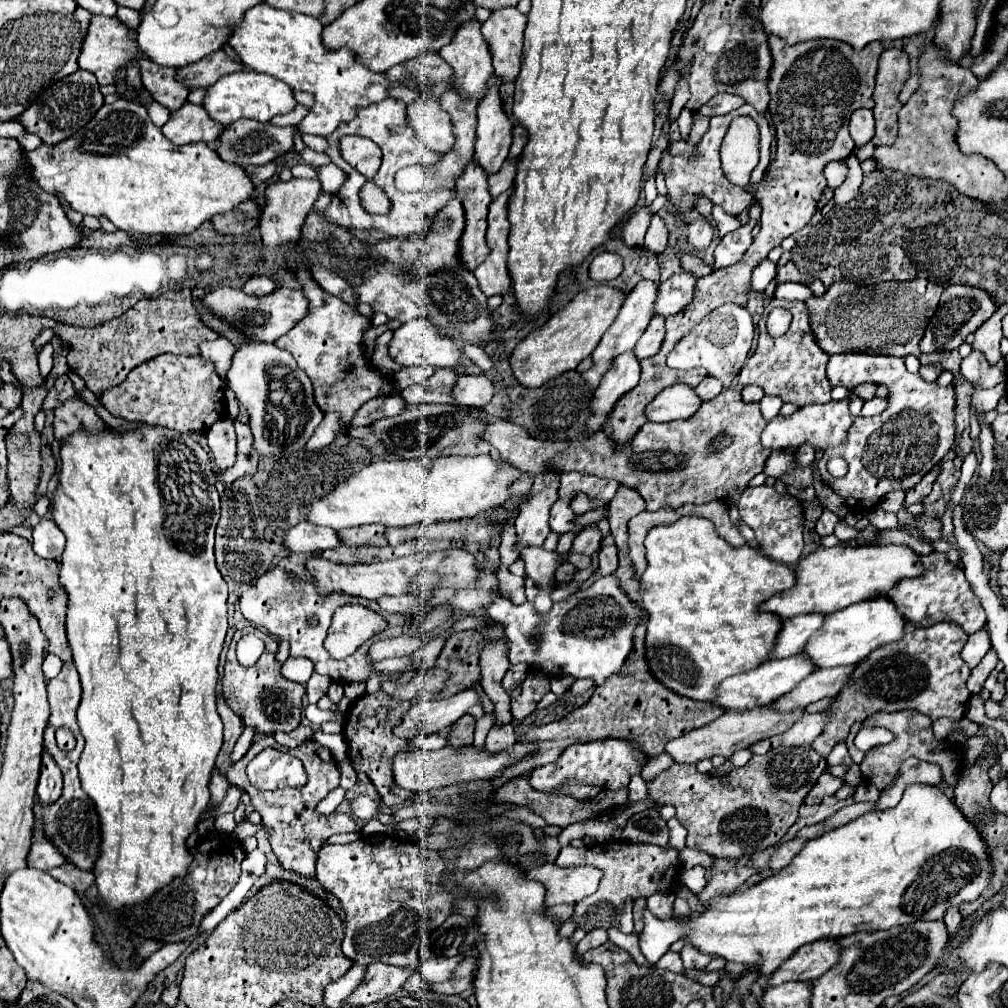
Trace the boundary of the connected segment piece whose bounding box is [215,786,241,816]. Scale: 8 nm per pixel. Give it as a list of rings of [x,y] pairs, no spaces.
[[[231,786],[229,792],[227,792],[227,796],[225,796],[225,800],[221,802],[219,810],[215,812],[215,816],[225,814],[225,812],[233,812],[237,808],[237,804],[239,804],[239,796],[241,796],[241,790],[237,786]]]

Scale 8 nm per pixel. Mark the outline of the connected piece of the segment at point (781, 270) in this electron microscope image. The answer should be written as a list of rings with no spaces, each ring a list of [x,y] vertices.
[[[787,262],[787,264],[783,264],[783,266],[779,266],[777,268],[777,282],[789,282],[789,280],[793,280],[793,282],[803,282],[803,284],[809,284],[809,280],[811,280],[811,276],[807,276],[807,274],[801,274],[791,262]]]

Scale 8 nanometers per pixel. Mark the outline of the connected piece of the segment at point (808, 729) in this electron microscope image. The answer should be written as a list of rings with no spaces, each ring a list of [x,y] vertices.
[[[829,712],[805,714],[803,718],[799,718],[795,722],[793,728],[789,728],[783,734],[777,734],[777,736],[771,736],[767,740],[753,744],[751,750],[755,754],[765,754],[765,752],[779,748],[779,746],[811,746],[813,740],[823,732],[827,722],[829,722]]]

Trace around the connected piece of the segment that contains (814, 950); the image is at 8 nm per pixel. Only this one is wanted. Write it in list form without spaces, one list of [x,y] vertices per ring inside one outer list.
[[[817,940],[817,944],[805,944],[799,948],[781,968],[771,976],[769,986],[777,986],[789,980],[815,980],[841,960],[839,940]]]

